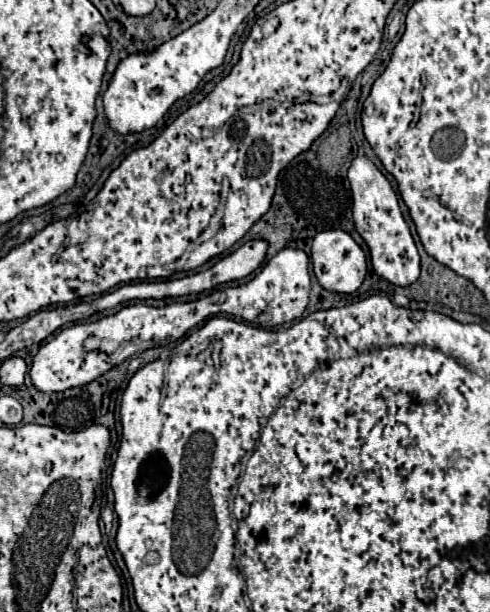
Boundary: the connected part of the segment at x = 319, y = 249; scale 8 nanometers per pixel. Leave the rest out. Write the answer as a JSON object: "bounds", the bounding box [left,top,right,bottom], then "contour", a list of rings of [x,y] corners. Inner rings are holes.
{"bounds":[311,229,367,293],"contour":[[[329,229],[315,235],[311,245],[311,261],[313,261],[313,271],[319,285],[327,291],[353,293],[361,287],[367,275],[367,257],[363,249],[355,243],[355,239],[349,233],[341,229]]]}

